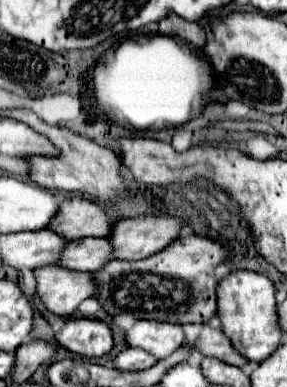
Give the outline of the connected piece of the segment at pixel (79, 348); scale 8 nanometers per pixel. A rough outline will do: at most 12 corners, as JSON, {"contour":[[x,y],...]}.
{"contour":[[67,318],[55,332],[61,348],[99,358],[113,348],[109,326]]}

